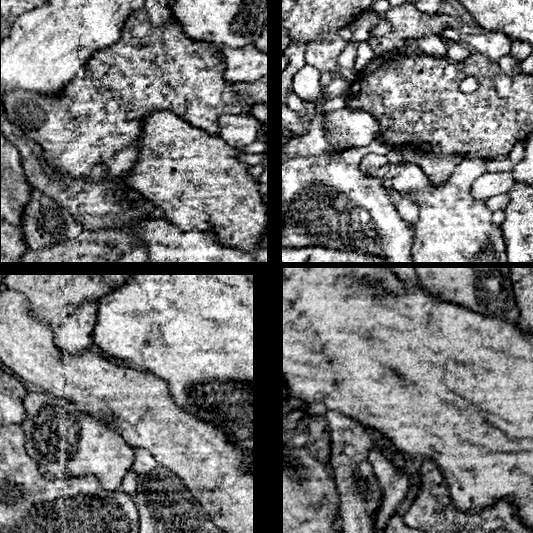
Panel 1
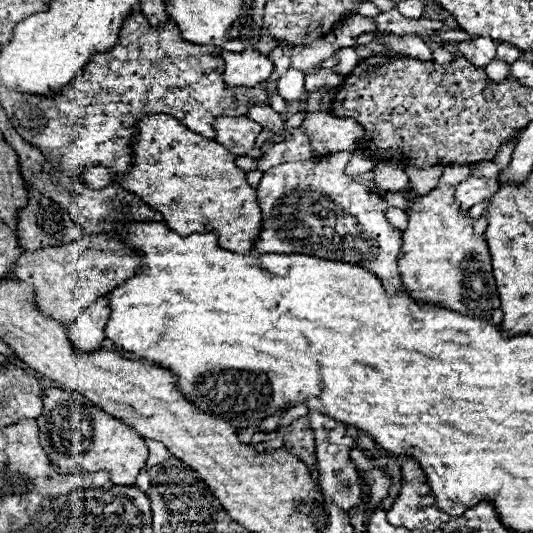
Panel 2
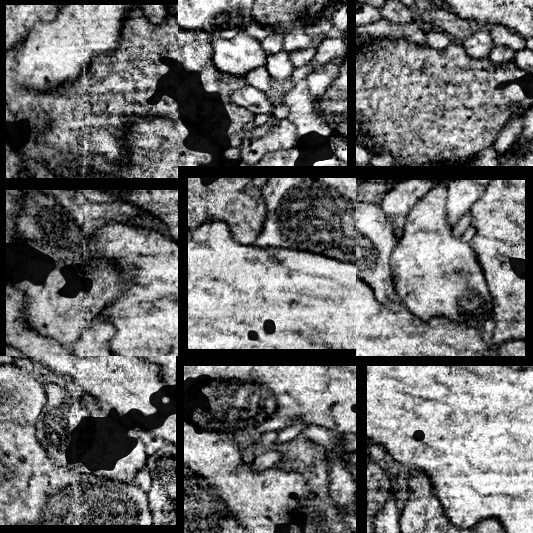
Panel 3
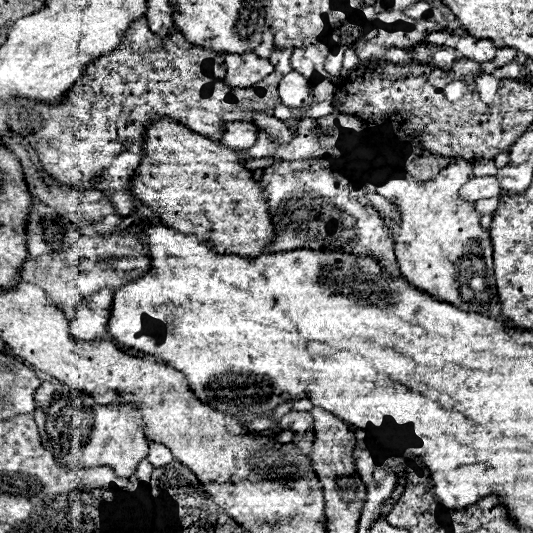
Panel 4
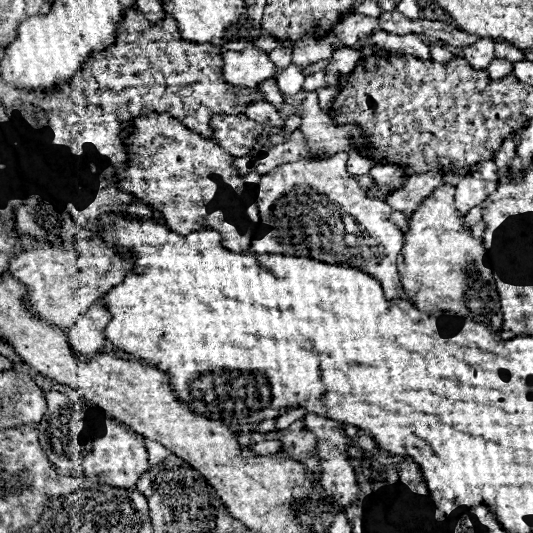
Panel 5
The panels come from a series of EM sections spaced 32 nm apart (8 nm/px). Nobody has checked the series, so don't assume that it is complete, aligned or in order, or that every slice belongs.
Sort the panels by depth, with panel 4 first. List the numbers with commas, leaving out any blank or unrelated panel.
4, 1, 2, 5, 3

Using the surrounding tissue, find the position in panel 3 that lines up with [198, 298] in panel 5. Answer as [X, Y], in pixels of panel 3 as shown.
[208, 292]

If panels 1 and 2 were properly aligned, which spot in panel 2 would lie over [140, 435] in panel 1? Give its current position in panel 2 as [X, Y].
[154, 427]

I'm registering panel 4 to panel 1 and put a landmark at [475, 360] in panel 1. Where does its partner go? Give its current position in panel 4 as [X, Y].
[459, 359]

